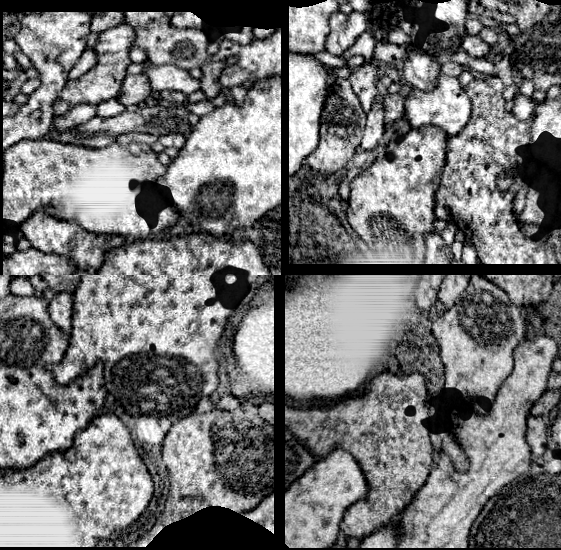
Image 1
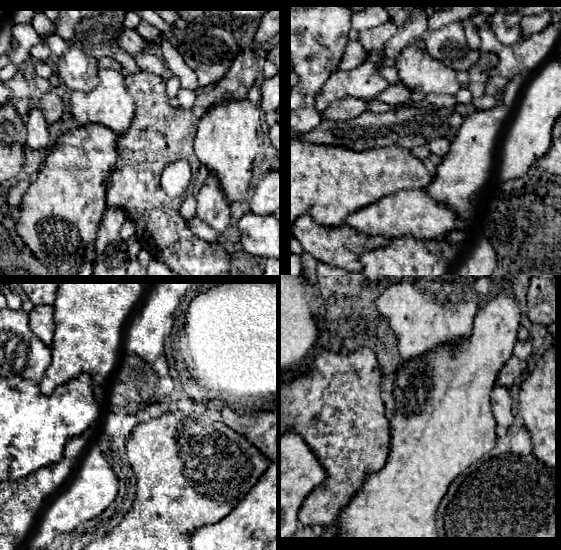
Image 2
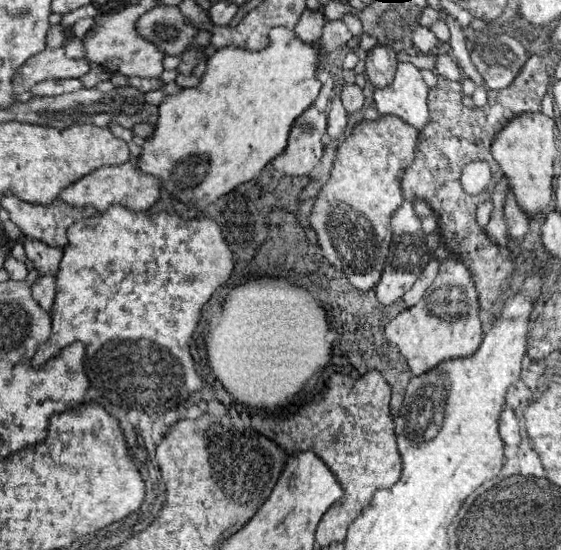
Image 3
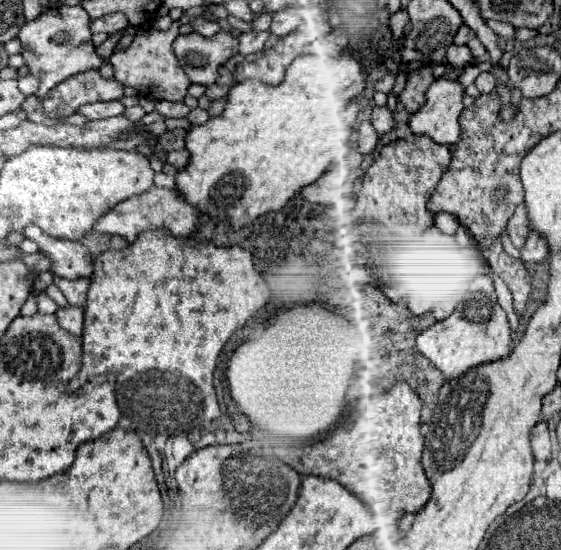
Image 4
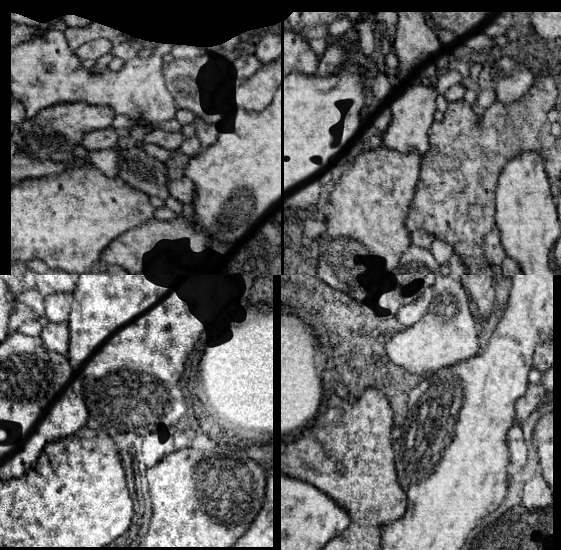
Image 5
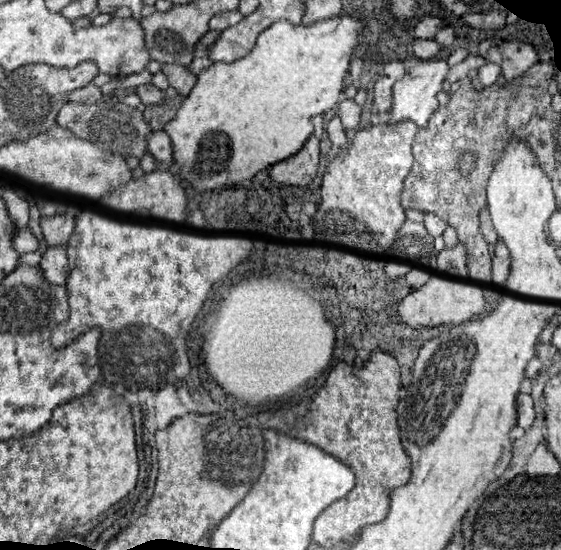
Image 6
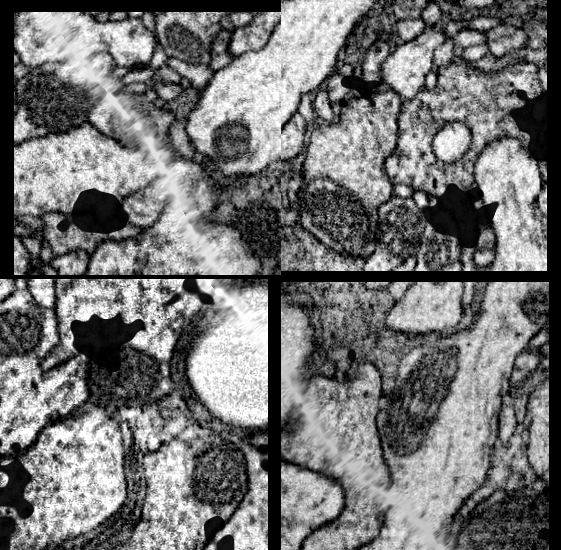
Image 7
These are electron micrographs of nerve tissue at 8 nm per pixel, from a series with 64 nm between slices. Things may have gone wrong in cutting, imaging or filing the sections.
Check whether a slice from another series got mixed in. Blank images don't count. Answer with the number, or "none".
none

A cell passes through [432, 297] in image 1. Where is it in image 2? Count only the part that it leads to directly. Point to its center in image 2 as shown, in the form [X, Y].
[113, 257]

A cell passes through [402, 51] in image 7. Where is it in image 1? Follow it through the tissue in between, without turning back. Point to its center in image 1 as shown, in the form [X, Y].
[448, 106]

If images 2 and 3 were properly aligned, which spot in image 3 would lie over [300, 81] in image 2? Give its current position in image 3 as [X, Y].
[2, 66]

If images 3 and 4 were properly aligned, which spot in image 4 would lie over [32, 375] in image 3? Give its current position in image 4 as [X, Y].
[63, 405]

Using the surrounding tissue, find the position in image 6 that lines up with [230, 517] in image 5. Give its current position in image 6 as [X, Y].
[234, 478]

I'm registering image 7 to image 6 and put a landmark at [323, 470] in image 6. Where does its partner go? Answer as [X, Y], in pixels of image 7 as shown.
[311, 492]

